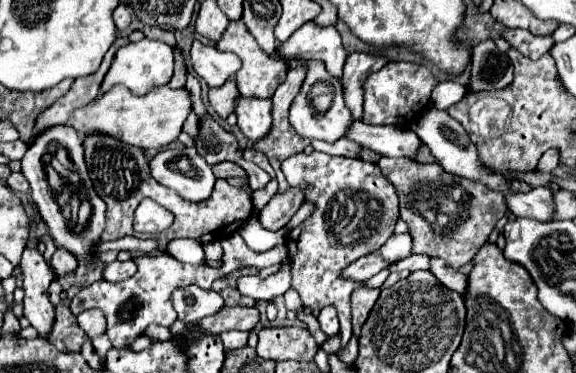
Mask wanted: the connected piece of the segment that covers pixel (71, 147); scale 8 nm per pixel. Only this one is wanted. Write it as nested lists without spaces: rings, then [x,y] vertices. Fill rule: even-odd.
[[[53,126],[45,128],[45,132],[39,132],[27,146],[27,152],[21,160],[21,172],[31,186],[31,202],[37,206],[41,222],[55,238],[55,244],[71,252],[87,268],[93,268],[97,260],[95,246],[105,230],[105,202],[93,192],[77,130],[71,126]],[[83,202],[91,206],[87,218],[79,216]]]

